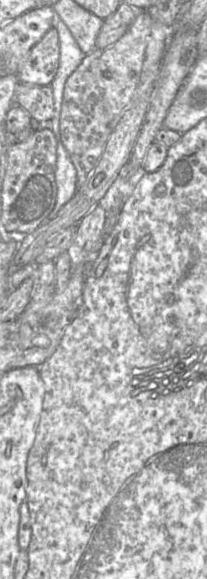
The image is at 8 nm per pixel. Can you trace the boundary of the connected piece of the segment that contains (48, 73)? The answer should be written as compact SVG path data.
M50 29L35 44L22 63L17 79L21 84L50 86L59 66L60 43L58 32Z

